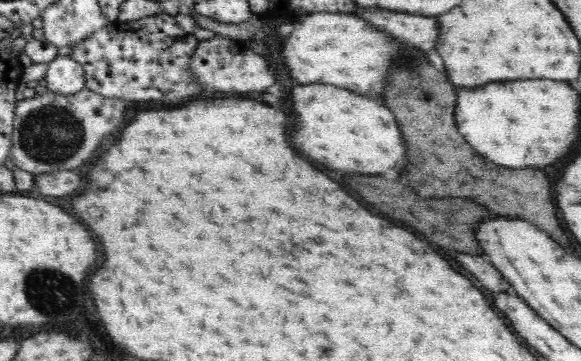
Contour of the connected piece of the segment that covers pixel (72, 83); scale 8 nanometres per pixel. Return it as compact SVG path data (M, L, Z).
M59 55L52 63L46 76L48 89L66 95L75 94L86 88L86 70L81 61L76 61L71 55Z

